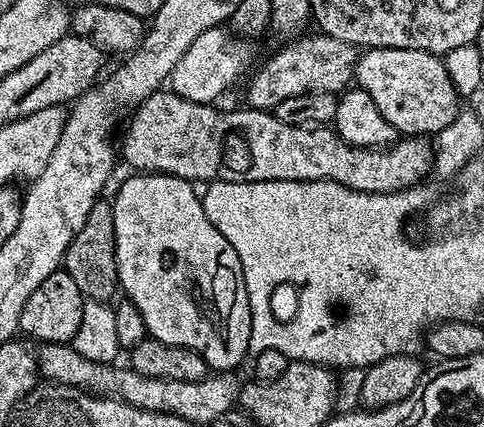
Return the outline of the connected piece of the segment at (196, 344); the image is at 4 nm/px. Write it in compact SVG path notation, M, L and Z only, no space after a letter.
M149 171L139 172L137 175L130 175L126 182L118 189L118 194L112 197L114 207L114 242L116 243L116 267L118 268L118 283L121 292L136 306L146 324L147 334L153 340L169 345L183 345L185 349L196 351L204 360L207 366L214 371L234 371L234 368L246 357L246 352L251 352L250 344L250 300L246 284L242 278L242 264L228 239L212 227L208 215L204 215L202 198L199 190L191 182L185 181L183 177L175 177L172 173L152 173Z

